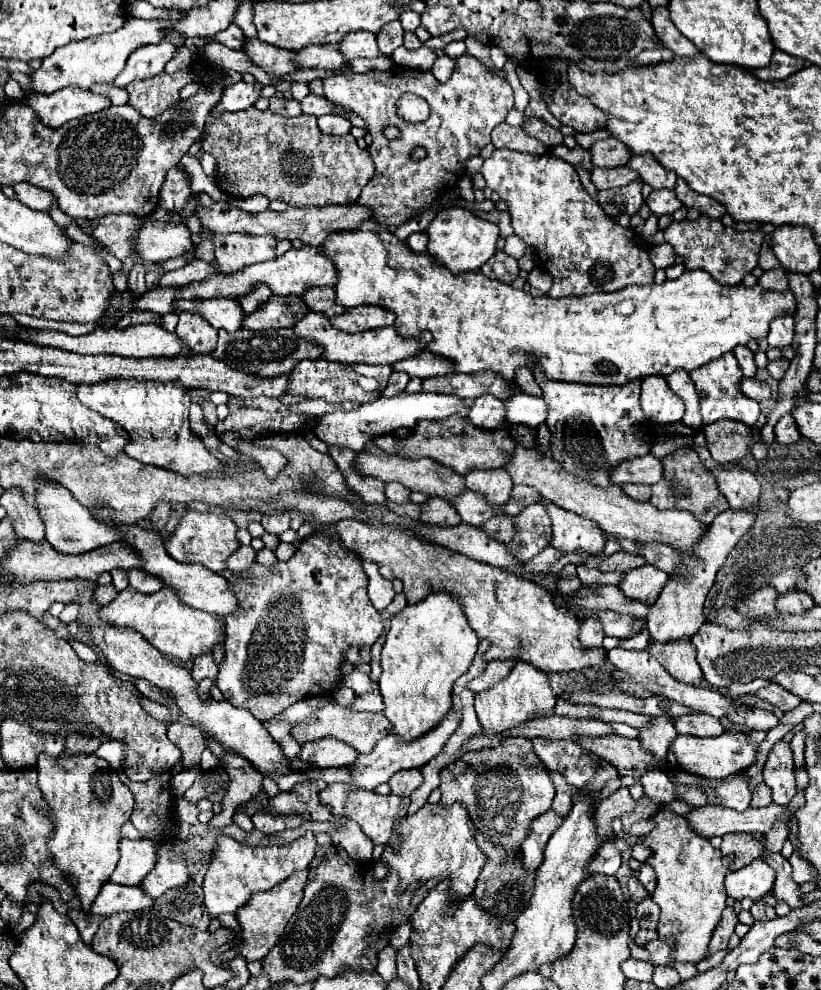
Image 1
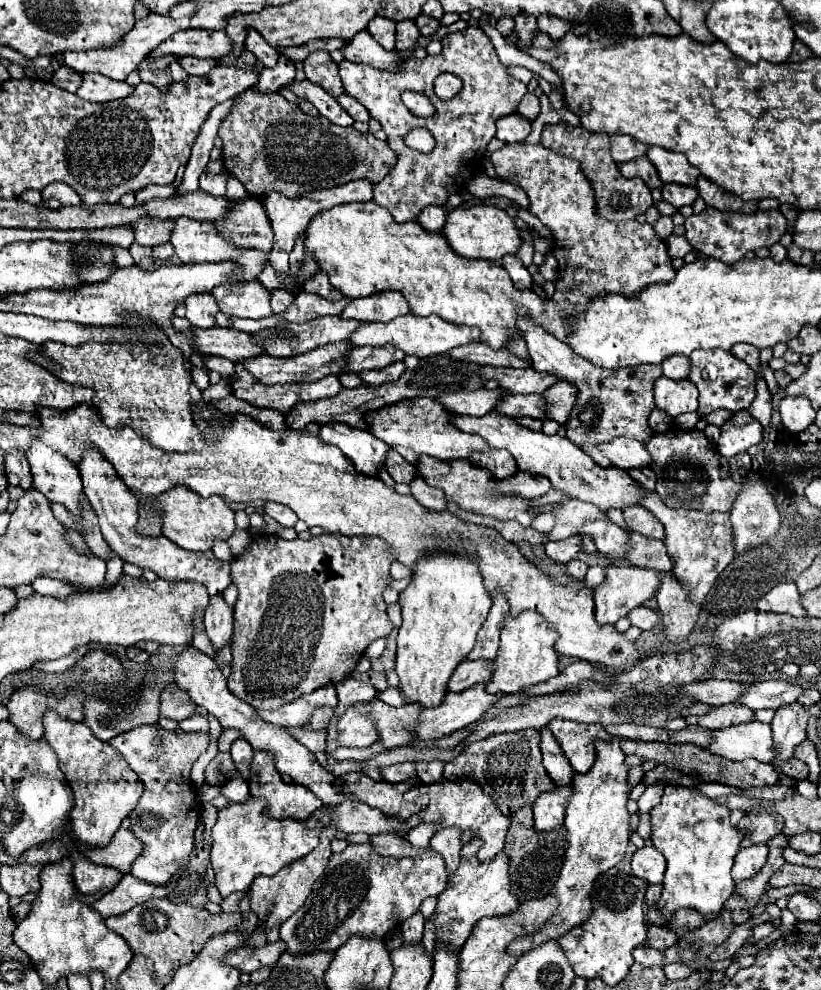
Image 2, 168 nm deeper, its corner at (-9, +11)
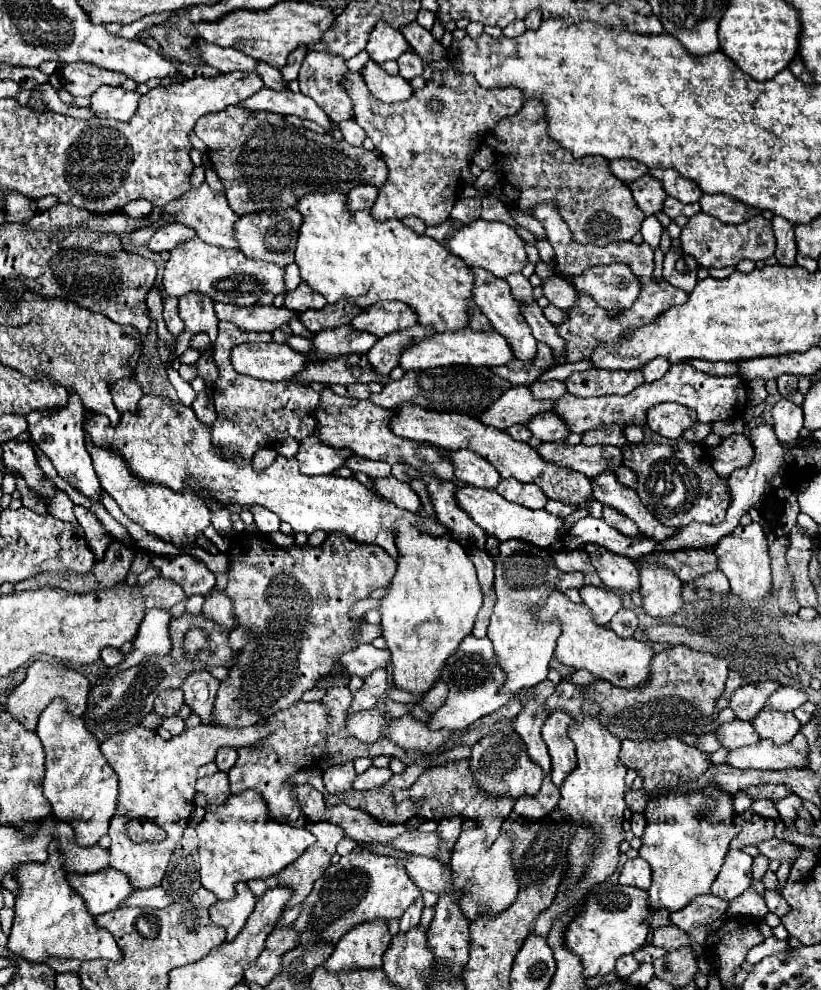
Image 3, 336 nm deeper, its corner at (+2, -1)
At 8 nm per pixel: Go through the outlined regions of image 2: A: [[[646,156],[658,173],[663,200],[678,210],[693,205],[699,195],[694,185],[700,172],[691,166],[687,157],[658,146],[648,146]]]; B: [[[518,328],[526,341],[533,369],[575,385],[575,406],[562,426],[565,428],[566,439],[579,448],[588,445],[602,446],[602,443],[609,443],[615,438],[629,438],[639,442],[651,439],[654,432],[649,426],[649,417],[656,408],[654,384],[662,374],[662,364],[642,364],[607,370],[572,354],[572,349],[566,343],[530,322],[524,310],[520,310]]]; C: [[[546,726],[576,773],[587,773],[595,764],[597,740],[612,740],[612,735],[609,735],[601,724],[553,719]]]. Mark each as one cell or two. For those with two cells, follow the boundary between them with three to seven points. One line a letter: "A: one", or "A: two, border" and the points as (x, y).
A: two, border (662, 184), (664, 182), (678, 182), (693, 186)
B: one
C: one

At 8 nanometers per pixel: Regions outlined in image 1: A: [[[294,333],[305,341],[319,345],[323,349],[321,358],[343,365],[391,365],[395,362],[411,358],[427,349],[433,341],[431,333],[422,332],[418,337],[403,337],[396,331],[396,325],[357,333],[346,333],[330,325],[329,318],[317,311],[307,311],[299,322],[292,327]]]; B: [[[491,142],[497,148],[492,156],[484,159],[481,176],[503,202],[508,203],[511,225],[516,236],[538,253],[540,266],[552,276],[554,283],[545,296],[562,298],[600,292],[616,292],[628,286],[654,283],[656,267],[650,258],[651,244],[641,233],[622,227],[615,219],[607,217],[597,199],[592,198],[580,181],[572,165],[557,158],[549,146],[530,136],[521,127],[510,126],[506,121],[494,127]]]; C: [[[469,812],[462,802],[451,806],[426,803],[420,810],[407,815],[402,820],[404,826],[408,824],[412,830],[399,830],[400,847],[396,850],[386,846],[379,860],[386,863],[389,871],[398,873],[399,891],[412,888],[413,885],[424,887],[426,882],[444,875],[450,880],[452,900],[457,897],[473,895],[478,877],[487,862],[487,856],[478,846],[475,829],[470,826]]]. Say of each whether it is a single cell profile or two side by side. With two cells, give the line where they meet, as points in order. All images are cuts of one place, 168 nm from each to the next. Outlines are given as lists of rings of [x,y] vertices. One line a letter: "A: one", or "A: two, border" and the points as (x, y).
A: one
B: two, border (497, 149), (505, 147), (530, 153), (548, 151)
C: one

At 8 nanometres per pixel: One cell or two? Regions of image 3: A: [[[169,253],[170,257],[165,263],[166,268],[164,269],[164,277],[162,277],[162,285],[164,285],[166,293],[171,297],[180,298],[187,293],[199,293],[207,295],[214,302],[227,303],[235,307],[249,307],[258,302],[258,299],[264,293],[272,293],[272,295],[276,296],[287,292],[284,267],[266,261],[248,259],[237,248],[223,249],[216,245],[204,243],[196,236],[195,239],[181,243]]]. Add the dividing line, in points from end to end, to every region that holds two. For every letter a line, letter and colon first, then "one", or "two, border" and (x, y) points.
A: one

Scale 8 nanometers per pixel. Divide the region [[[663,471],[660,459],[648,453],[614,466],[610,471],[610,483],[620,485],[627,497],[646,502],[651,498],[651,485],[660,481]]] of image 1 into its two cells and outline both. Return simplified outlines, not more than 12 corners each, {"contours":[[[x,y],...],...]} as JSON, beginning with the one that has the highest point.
{"contours":[[[660,459],[622,461],[610,471],[610,483],[653,485],[663,471]],[[628,483],[623,493],[635,501],[651,498],[651,485]]]}

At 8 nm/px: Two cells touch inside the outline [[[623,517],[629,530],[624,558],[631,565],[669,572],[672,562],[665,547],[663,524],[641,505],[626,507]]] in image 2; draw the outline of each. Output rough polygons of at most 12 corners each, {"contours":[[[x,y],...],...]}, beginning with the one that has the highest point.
{"contours":[[[641,505],[626,507],[630,532],[664,541],[663,524]],[[628,532],[631,565],[669,572],[664,541]]]}

